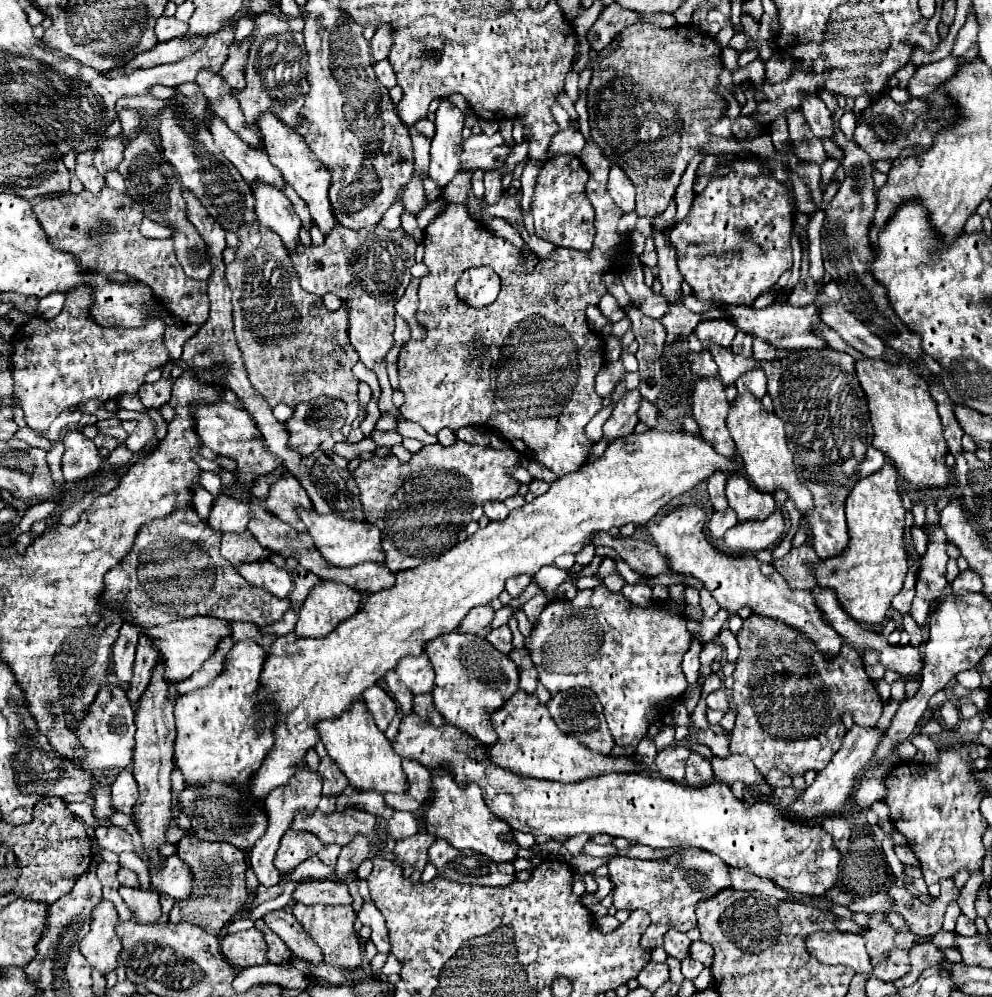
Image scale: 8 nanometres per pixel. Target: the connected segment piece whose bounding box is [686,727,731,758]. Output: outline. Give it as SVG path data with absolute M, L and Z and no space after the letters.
M688 727L686 741L702 743L702 745L708 746L713 754L720 758L726 758L731 755L727 735L716 734L713 731L710 731L710 729L706 729L706 731L698 731L698 729L690 729L690 727Z

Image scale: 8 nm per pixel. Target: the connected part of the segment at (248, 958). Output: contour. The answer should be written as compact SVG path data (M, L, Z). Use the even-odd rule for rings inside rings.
M258 929L240 931L234 935L226 935L220 941L224 959L234 969L246 969L250 965L266 965L268 963L268 945L264 941L264 933Z

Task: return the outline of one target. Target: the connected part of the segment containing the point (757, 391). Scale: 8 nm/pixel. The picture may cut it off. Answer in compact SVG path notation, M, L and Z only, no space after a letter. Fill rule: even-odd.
M752 371L752 373L744 373L744 377L740 377L736 381L736 389L742 391L750 391L756 399L762 399L766 393L766 377L760 371Z

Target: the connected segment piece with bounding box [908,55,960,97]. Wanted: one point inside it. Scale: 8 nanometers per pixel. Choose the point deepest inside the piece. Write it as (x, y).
(930, 76)

